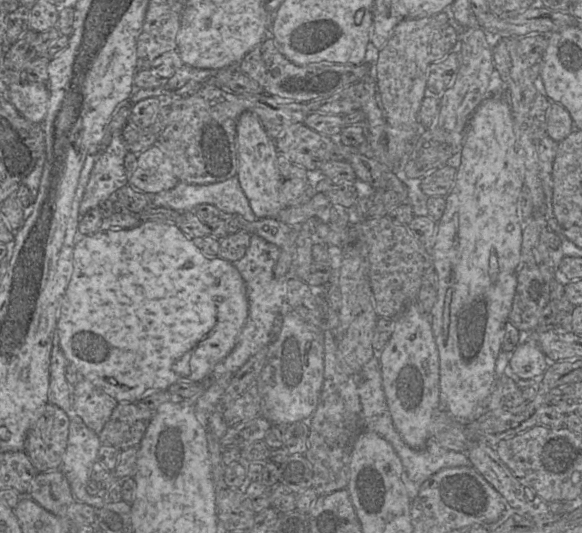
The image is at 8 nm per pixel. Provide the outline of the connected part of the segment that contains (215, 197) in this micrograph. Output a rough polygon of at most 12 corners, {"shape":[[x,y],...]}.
{"shape":[[237,176],[209,184],[178,182],[150,196],[177,212],[211,204],[225,216],[257,220]]}

